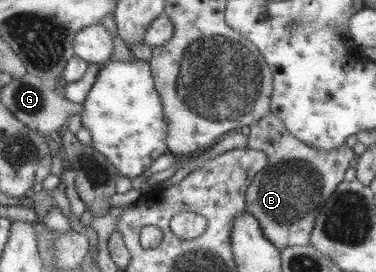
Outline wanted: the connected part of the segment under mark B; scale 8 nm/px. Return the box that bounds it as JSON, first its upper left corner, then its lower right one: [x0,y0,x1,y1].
[246,114,356,251]

